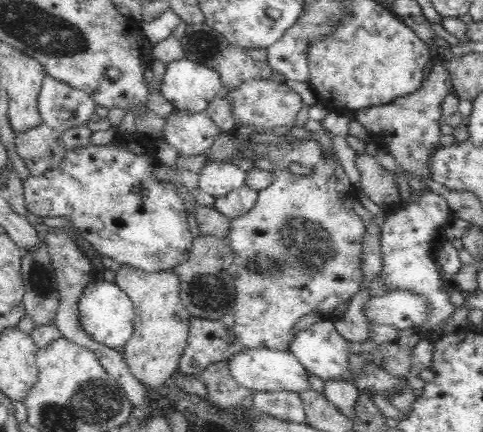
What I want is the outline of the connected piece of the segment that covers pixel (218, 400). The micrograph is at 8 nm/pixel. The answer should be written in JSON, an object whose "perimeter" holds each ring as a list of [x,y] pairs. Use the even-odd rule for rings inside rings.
{"perimeter":[[[214,363],[208,365],[200,375],[200,381],[206,387],[206,395],[212,401],[214,407],[220,409],[232,409],[232,407],[254,407],[254,391],[242,389],[230,375],[226,363]]]}

